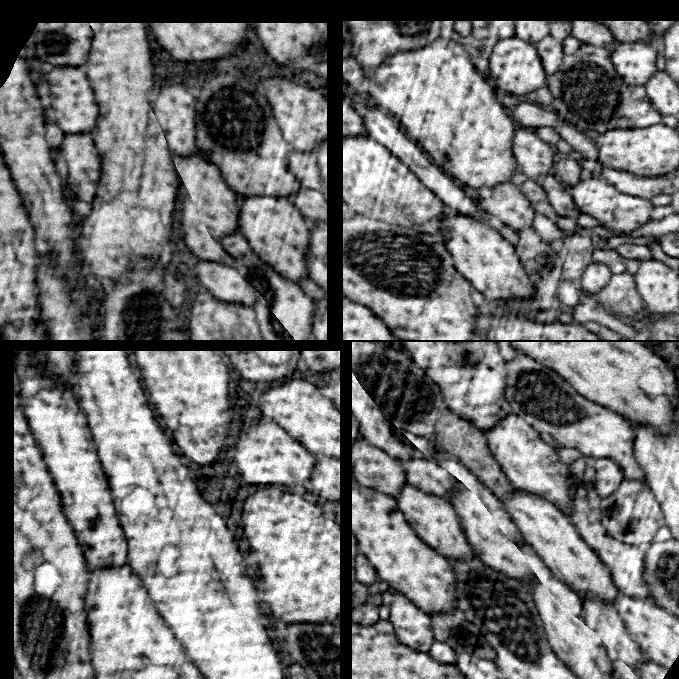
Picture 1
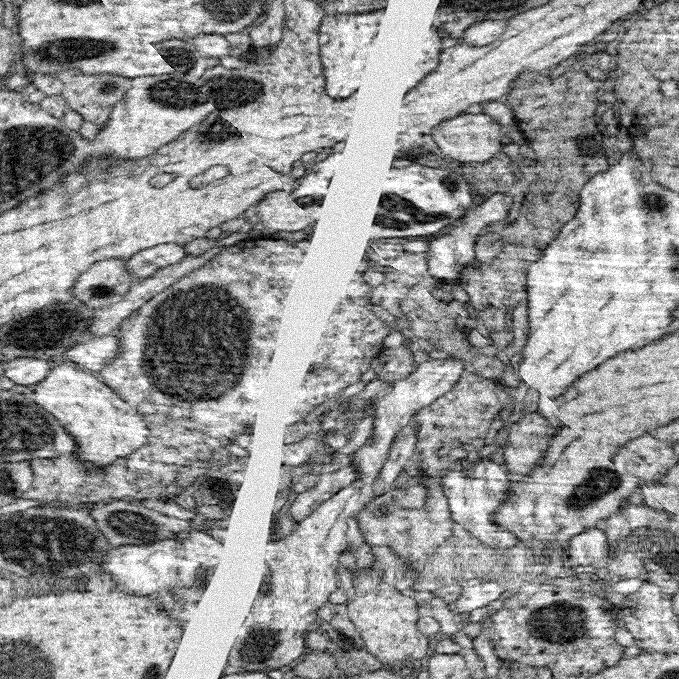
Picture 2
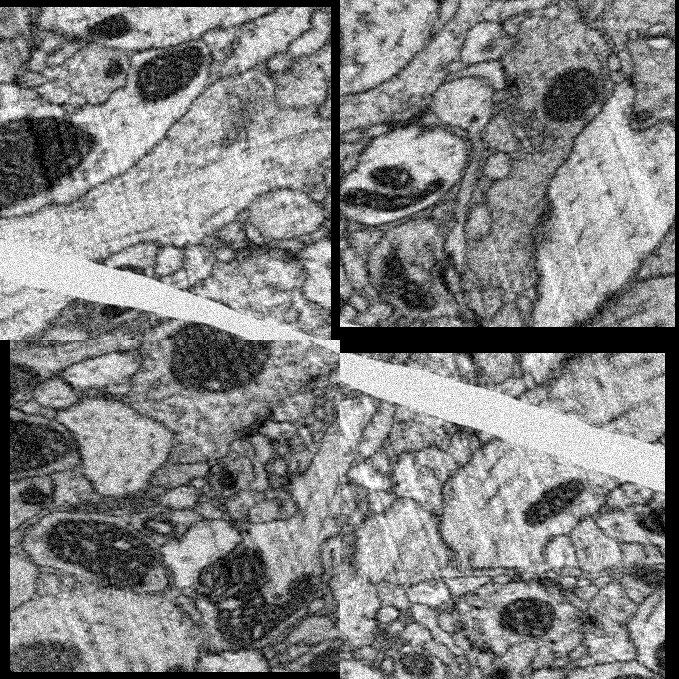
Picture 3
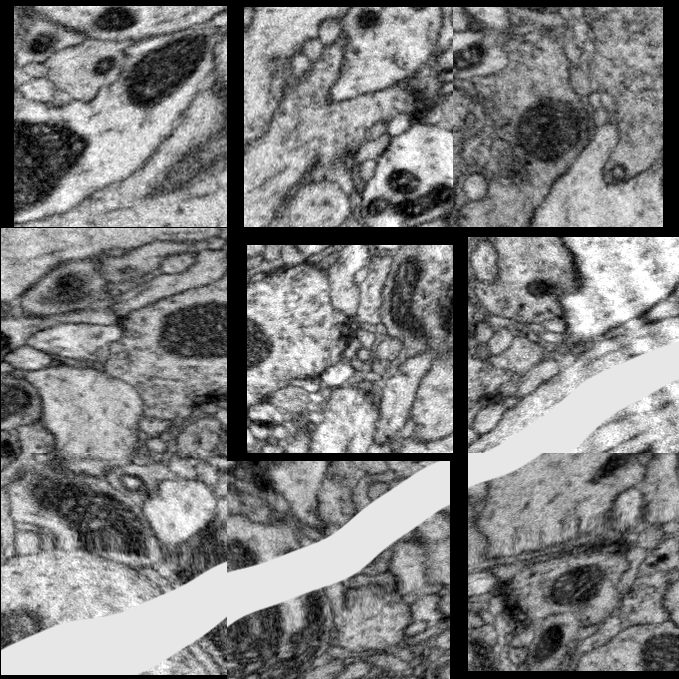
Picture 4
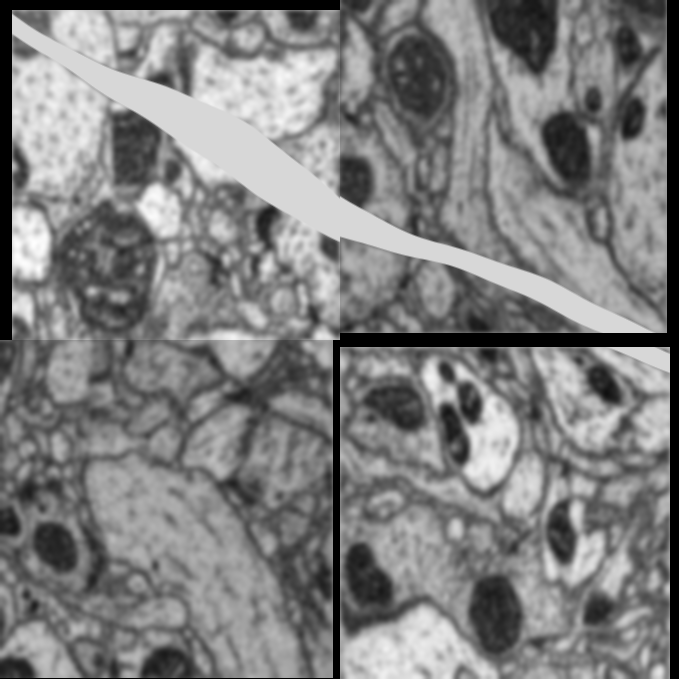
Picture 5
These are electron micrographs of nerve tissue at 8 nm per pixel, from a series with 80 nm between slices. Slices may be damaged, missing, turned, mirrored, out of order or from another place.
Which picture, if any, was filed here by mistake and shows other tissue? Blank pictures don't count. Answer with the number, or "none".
1

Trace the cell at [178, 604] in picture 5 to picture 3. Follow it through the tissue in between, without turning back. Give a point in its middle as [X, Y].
[597, 550]

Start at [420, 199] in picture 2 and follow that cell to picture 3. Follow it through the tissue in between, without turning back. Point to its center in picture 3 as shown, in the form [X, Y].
[413, 168]

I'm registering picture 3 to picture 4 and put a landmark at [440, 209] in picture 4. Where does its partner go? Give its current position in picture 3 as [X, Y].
[435, 199]

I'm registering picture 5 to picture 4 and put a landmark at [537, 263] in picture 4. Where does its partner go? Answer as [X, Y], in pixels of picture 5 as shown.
[387, 556]

